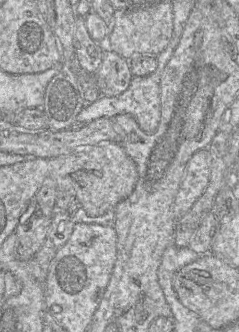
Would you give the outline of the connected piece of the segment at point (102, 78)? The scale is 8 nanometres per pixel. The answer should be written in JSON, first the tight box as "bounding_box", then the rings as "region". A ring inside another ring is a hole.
{"bounding_box":[93,47,133,97],"region":[[[105,47],[102,62],[93,77],[101,94],[112,97],[129,87],[133,74],[129,60]]]}

